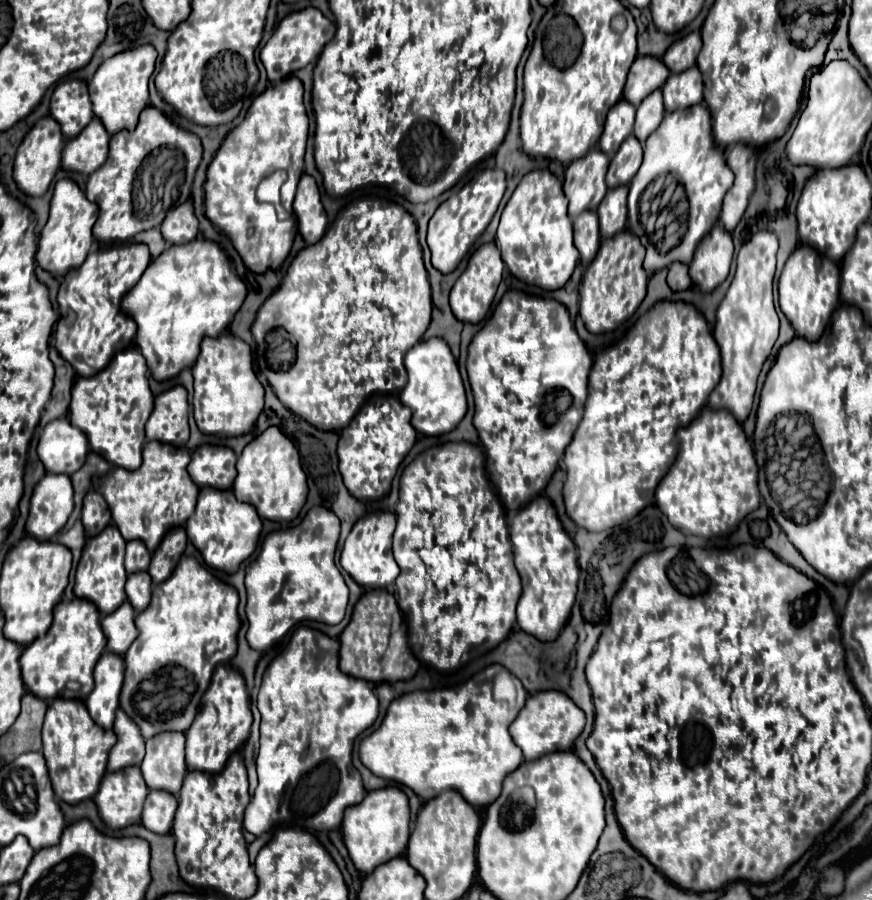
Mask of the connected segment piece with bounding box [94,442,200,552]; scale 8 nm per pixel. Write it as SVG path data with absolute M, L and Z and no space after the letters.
M146 442L144 462L138 470L120 472L120 468L114 468L114 472L108 472L104 478L94 478L94 486L104 494L112 512L112 520L124 540L140 538L148 550L154 552L170 528L186 524L194 512L200 490L186 472L188 462L190 452L186 448L164 442Z

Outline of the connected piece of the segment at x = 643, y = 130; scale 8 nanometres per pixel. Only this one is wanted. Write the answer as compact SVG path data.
M656 90L650 96L642 100L642 104L636 110L636 124L634 124L634 136L644 144L646 138L660 126L664 118L664 104L662 104L662 92Z

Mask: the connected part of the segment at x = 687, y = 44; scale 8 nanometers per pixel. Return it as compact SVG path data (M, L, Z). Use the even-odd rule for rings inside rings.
M690 32L684 38L672 42L672 46L662 56L662 62L670 68L670 72L684 72L696 64L696 56L700 48L702 48L700 34Z

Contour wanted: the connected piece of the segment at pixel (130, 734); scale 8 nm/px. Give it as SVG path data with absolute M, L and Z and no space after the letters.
M118 708L114 720L114 732L118 742L108 756L108 772L116 772L126 766L138 766L144 760L144 738L136 724Z

